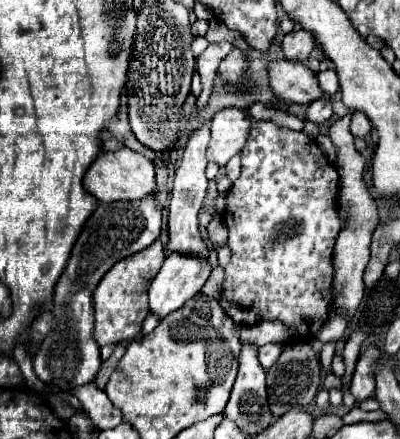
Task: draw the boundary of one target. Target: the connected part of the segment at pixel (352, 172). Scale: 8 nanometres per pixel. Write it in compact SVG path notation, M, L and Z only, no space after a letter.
M350 115L338 119L328 135L338 151L338 159L336 163L336 169L340 173L340 207L346 211L346 225L344 229L340 231L338 239L336 239L336 247L334 247L334 269L336 269L336 275L334 275L334 305L348 317L348 321L352 319L358 303L362 301L362 293L364 293L364 269L370 261L370 239L372 239L372 233L380 221L378 217L378 205L376 201L372 199L366 183L364 183L364 157L360 155L360 151L356 151L354 147L354 137L352 133L348 131L348 123L350 123Z

